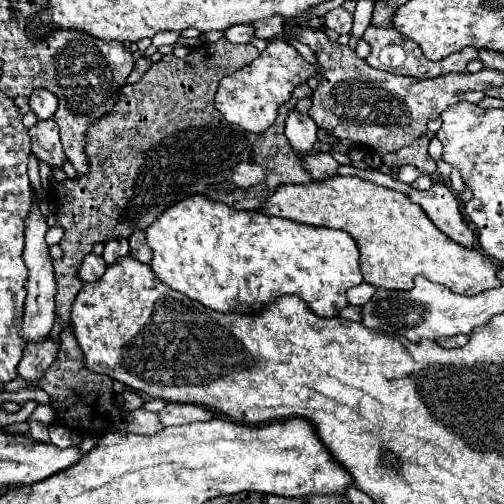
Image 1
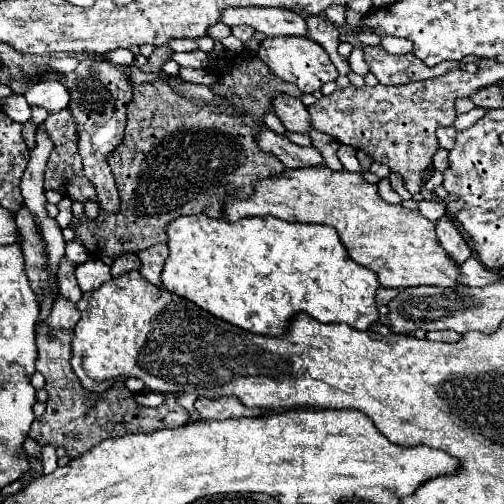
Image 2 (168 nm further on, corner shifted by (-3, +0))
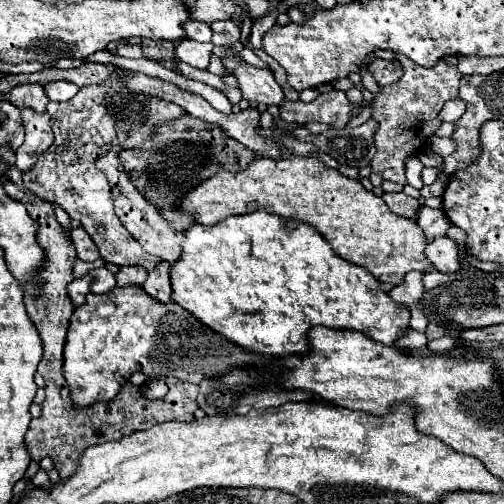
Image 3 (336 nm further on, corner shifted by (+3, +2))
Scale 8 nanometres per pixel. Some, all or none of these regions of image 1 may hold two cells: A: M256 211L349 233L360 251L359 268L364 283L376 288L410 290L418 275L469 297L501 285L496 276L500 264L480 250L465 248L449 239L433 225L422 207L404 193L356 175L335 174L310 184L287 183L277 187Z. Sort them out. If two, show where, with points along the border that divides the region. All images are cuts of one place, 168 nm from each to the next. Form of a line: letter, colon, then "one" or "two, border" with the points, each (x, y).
A: one

